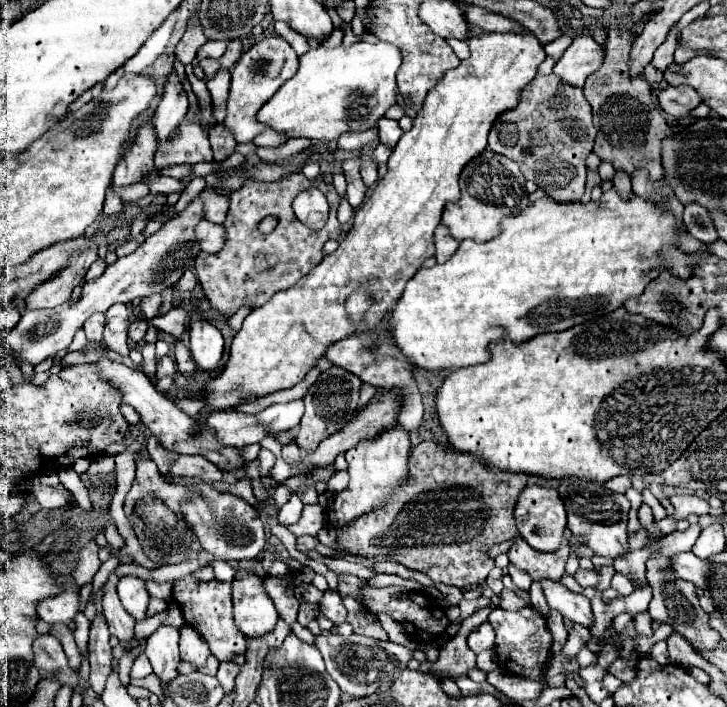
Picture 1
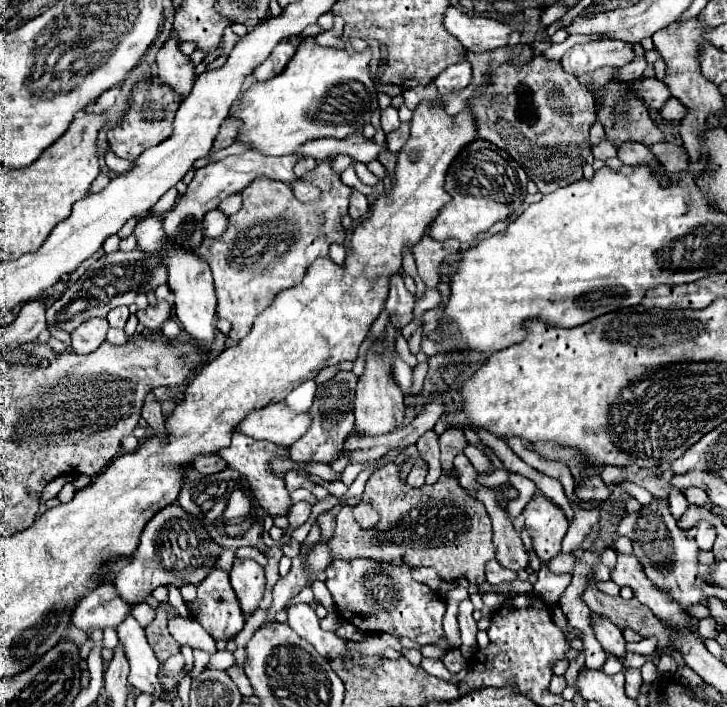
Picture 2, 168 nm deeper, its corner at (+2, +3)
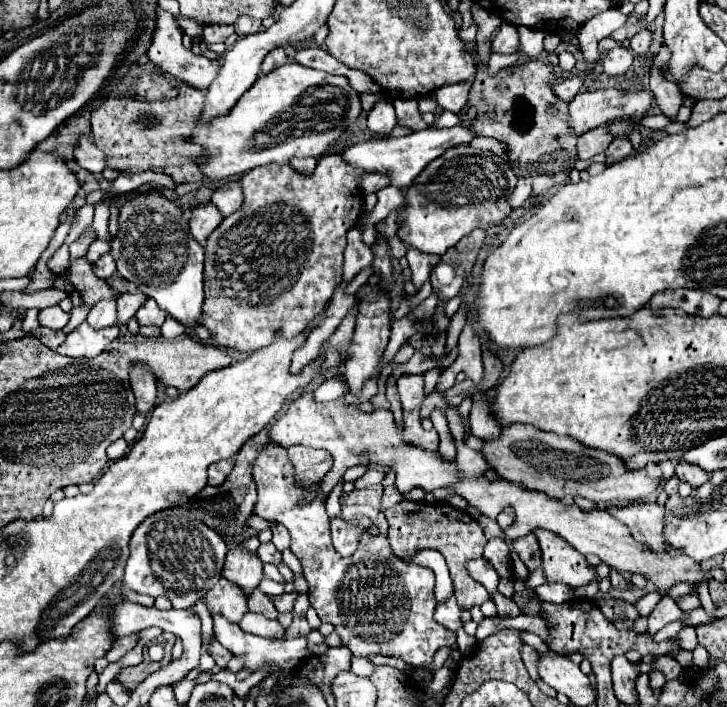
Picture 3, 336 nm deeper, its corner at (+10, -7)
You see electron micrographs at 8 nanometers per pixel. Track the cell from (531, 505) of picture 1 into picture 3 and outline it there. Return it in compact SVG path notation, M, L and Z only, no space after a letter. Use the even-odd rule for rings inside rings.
M536 530L540 548L542 548L542 568L546 572L548 582L566 582L572 588L586 586L590 582L598 582L596 568L568 542L556 538L556 534L548 534L548 530Z

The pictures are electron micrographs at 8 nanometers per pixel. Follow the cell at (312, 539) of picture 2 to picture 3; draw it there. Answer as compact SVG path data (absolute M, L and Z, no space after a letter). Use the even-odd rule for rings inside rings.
M296 592L280 594L280 596L274 596L274 598L272 598L272 602L274 602L274 606L276 606L278 612L292 612L294 600L296 600Z

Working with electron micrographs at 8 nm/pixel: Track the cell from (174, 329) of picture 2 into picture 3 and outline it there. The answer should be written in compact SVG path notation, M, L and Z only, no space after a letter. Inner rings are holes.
M166 318L166 322L162 324L162 336L164 338L178 338L186 332L186 328L180 322L174 322L172 318Z

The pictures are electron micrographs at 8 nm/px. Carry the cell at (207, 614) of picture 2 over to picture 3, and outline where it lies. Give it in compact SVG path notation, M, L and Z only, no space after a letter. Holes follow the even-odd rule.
M220 578L214 588L208 590L204 600L210 612L220 612L230 622L240 622L242 616L248 612L248 596L244 594L244 590L240 590L240 586L226 578Z

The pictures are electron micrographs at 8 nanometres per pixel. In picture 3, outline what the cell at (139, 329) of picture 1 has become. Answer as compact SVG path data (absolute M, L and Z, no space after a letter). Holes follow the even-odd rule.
M146 298L146 302L136 312L136 318L140 324L146 324L146 326L150 326L150 324L162 326L166 320L166 312L156 304L154 298Z

